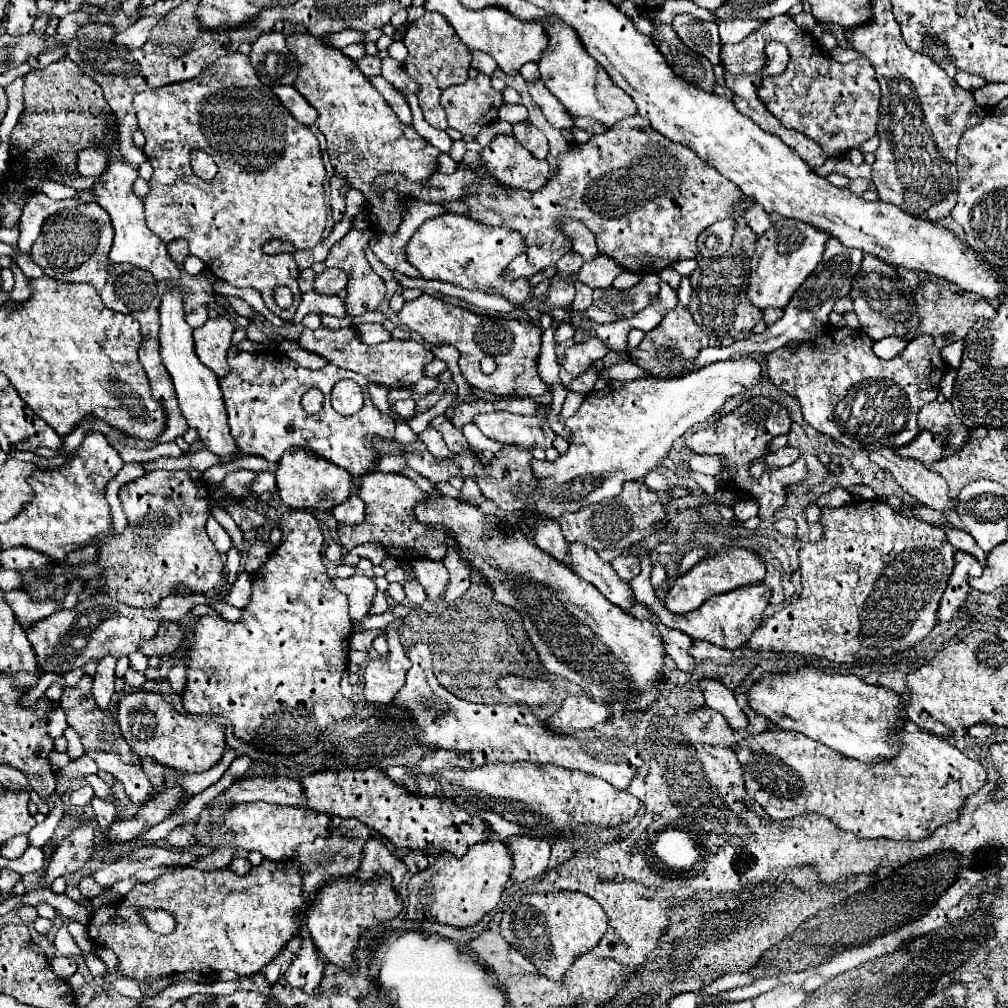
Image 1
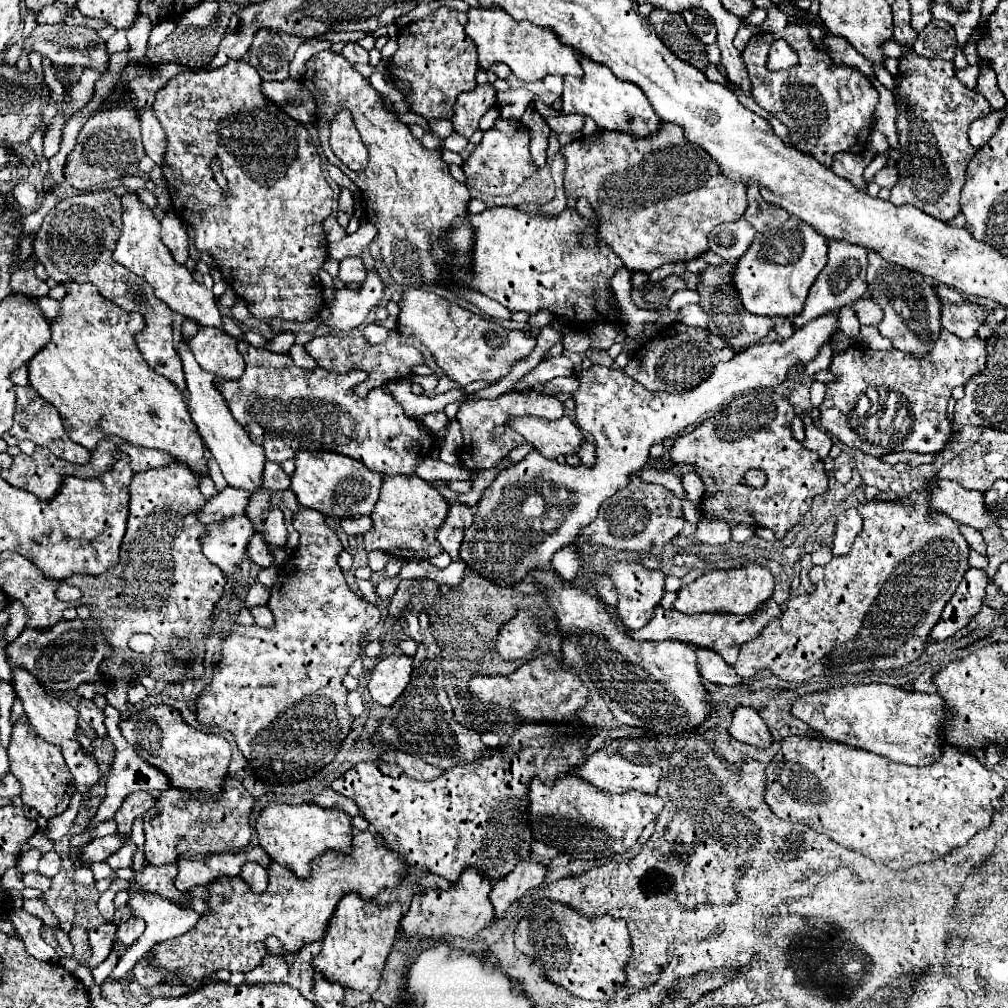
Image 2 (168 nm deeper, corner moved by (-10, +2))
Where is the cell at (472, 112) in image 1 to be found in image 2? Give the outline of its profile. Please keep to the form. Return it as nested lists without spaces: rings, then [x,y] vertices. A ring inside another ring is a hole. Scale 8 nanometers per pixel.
[[[487,83],[487,85],[477,85],[475,91],[471,93],[461,93],[461,97],[457,97],[453,109],[453,129],[463,135],[463,137],[471,137],[477,129],[479,129],[479,119],[481,115],[495,105],[495,89]]]

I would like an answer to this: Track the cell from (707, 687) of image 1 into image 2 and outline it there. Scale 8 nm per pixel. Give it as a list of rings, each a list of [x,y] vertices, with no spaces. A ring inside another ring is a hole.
[[[737,707],[733,711],[733,723],[727,729],[729,735],[741,743],[749,743],[757,749],[767,749],[773,743],[773,737],[759,717],[759,713],[751,707]]]

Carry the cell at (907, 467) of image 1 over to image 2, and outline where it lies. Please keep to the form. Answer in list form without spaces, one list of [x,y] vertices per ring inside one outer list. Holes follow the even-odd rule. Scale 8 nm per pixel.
[[[947,479],[937,481],[937,487],[933,489],[933,507],[977,531],[997,525],[995,517],[989,515],[985,507],[983,493],[967,491],[955,481],[947,481]]]

